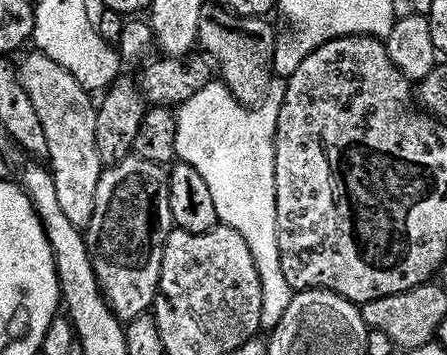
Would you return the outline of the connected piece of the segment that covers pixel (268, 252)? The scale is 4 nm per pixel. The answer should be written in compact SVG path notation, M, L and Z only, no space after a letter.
M211 81L203 89L199 89L199 93L195 93L187 100L186 103L180 104L176 108L175 114L177 117L177 128L175 129L175 149L177 150L176 158L182 163L191 165L196 169L203 181L207 181L207 190L212 195L217 196L217 204L215 205L215 213L219 216L220 222L224 226L235 229L235 233L239 233L239 237L243 237L243 241L247 241L247 245L251 249L254 259L258 261L276 260L277 257L277 226L273 224L275 217L275 148L273 141L277 130L277 121L272 110L257 111L261 109L250 109L246 104L241 103L237 98L225 88L225 84L220 81Z

